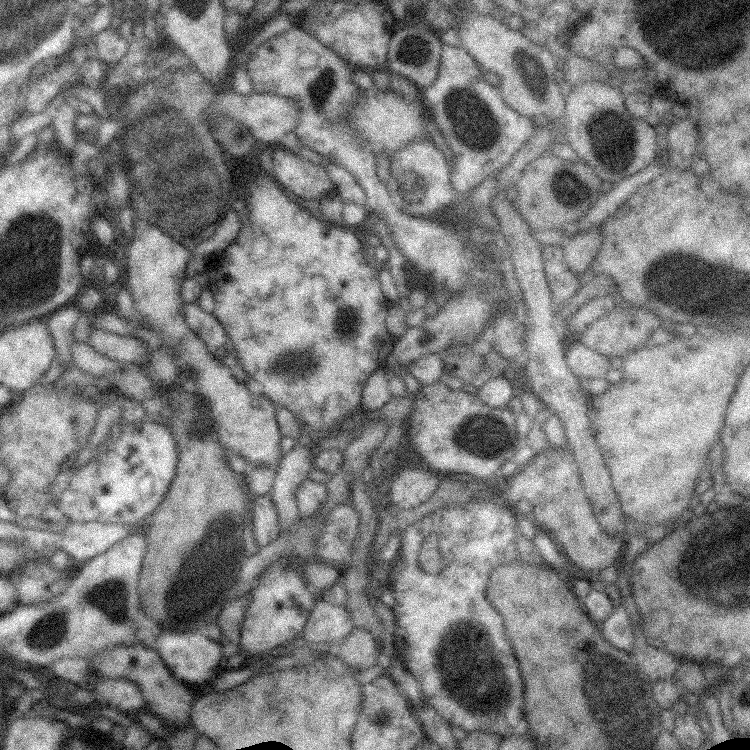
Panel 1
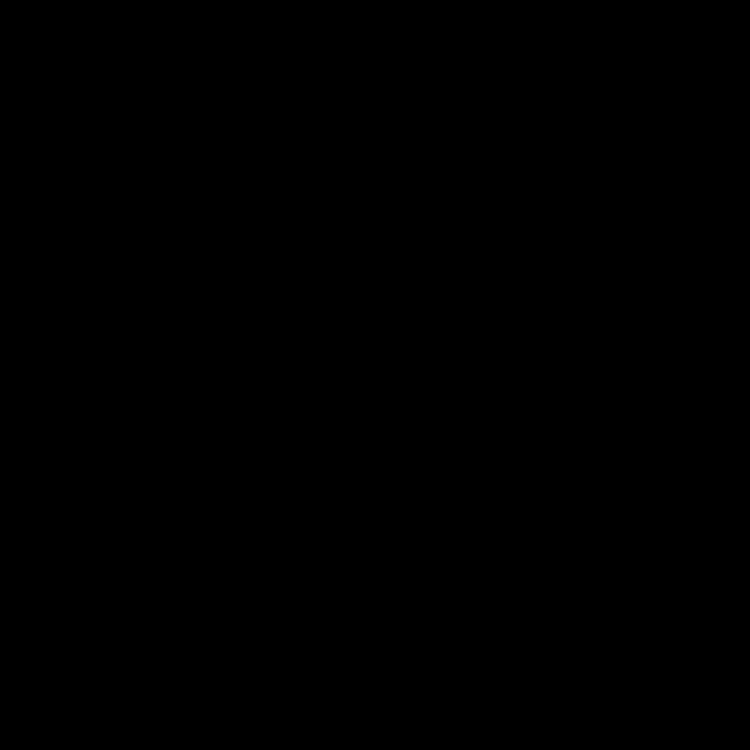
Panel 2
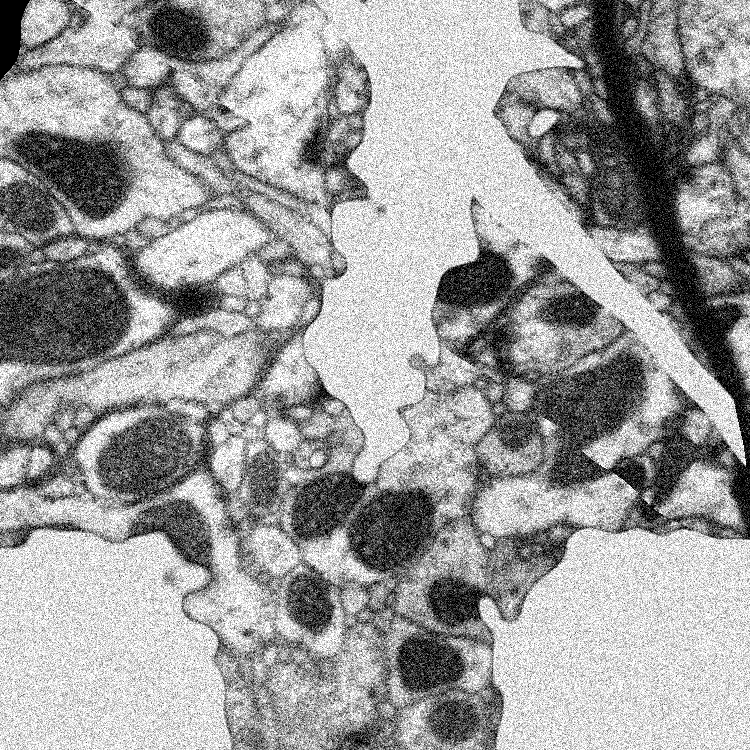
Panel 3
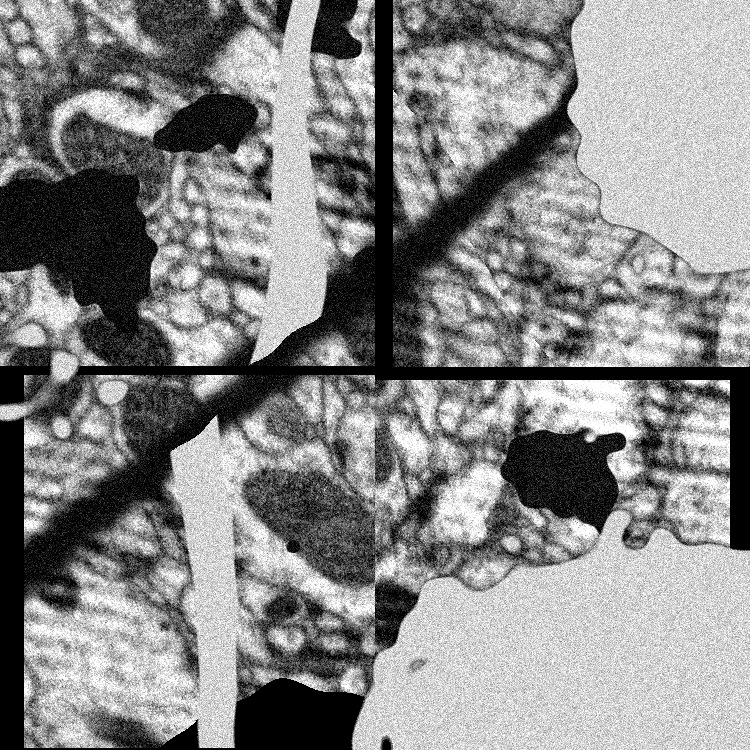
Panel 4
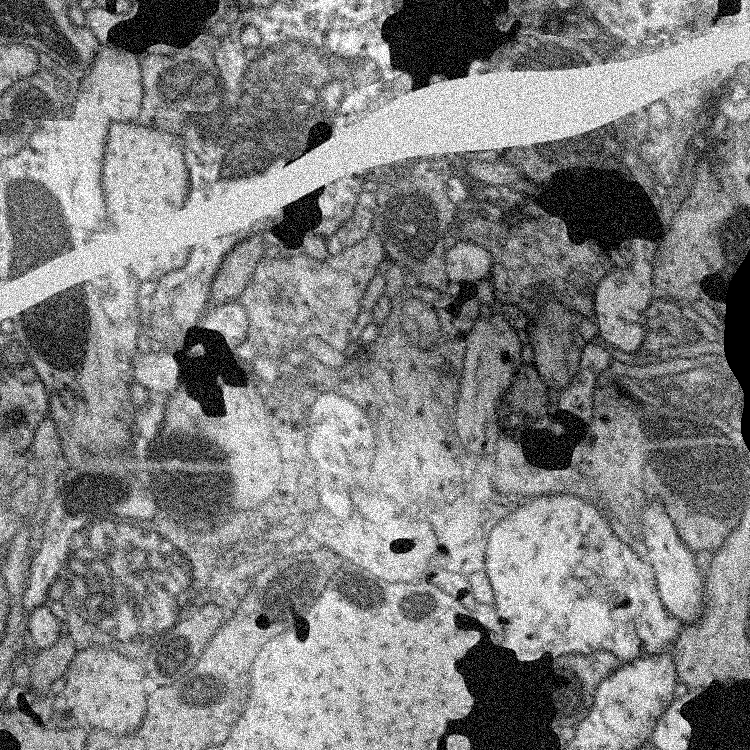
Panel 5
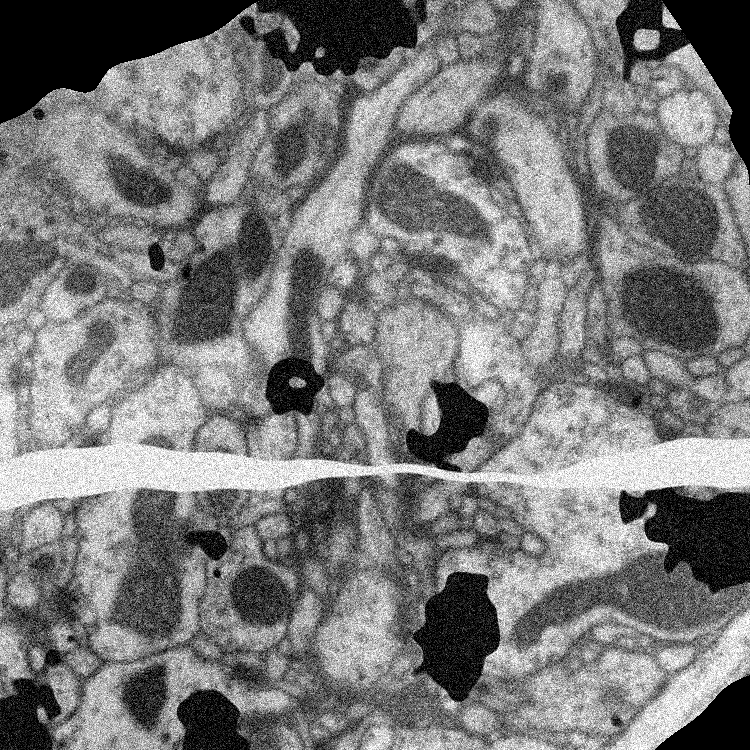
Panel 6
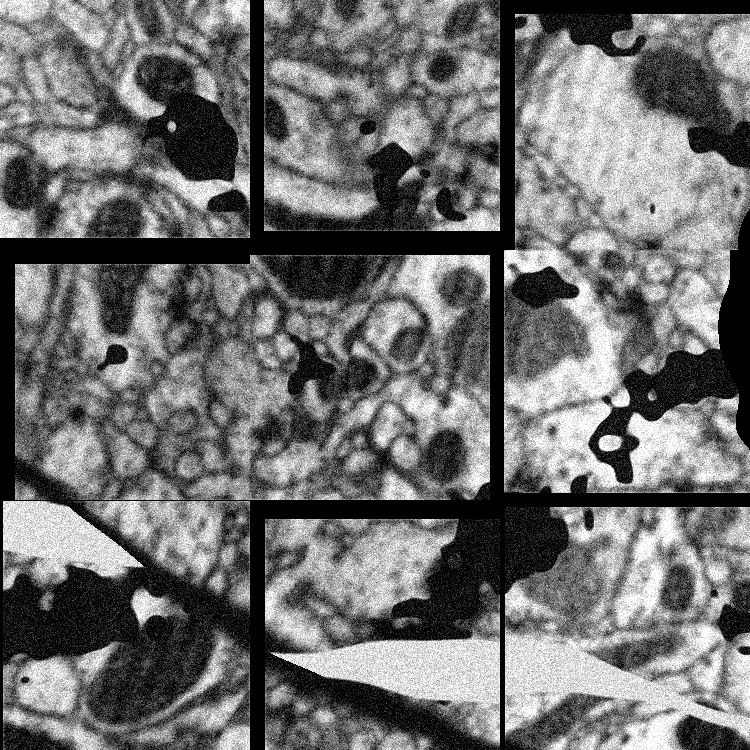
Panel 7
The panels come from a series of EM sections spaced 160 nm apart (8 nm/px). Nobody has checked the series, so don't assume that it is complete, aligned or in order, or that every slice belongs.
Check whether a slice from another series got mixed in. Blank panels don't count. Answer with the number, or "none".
5

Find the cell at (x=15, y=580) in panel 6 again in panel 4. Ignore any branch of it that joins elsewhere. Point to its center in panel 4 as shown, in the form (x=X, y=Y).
(x=289, y=641)

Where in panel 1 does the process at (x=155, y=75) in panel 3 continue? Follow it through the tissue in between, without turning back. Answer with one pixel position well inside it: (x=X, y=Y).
(x=193, y=659)

